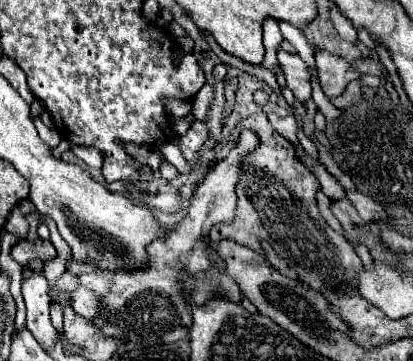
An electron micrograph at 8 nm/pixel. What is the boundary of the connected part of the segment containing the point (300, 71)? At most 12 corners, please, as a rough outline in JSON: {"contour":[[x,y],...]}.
{"contour":[[278,51],[288,89],[298,101],[312,97],[312,69],[298,55]]}

